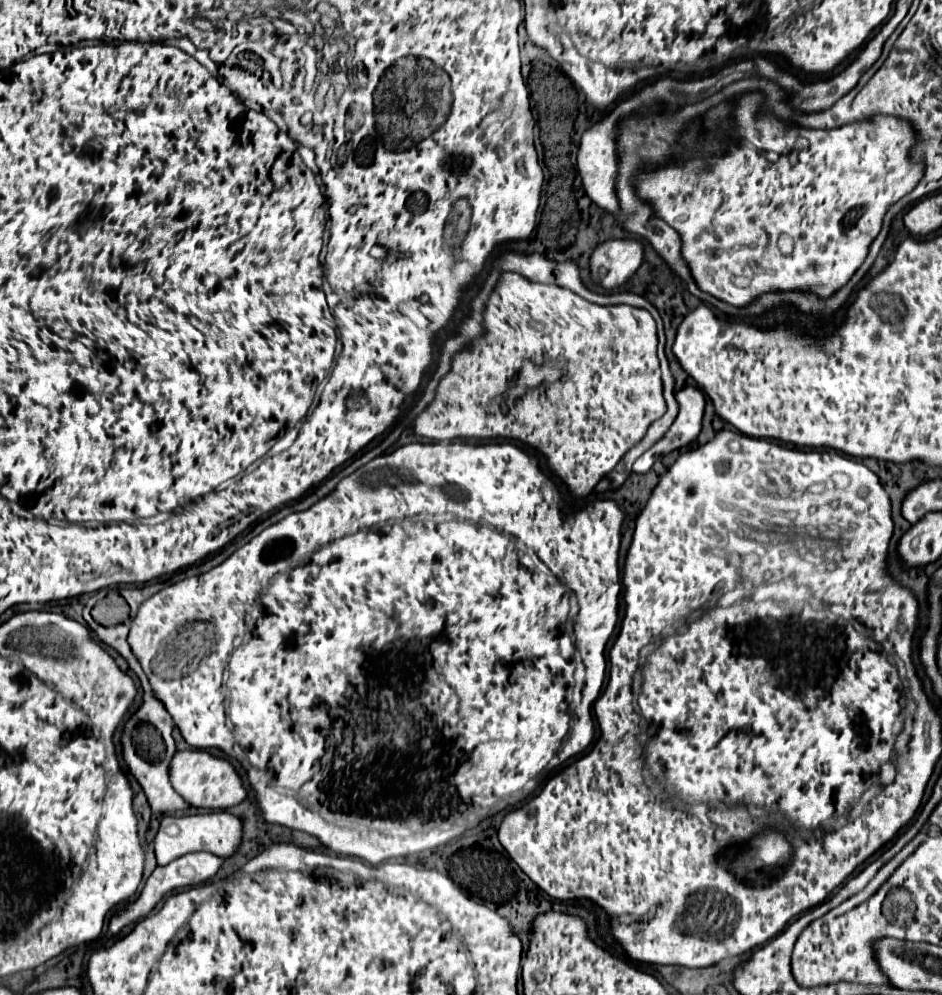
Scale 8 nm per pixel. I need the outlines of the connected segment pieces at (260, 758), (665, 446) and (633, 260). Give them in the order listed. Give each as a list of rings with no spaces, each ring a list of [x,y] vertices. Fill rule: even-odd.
[[[466,441],[410,443],[404,447],[398,447],[390,455],[380,455],[372,459],[370,463],[354,471],[352,475],[344,477],[338,483],[338,487],[332,493],[328,493],[324,499],[320,499],[306,511],[292,513],[284,517],[282,521],[270,525],[268,529],[258,533],[252,541],[248,541],[244,547],[234,551],[218,567],[202,575],[186,577],[178,583],[166,585],[162,591],[158,591],[156,595],[152,595],[148,601],[140,605],[138,615],[132,621],[128,643],[134,655],[140,659],[140,665],[156,697],[164,703],[164,707],[172,715],[186,743],[196,749],[218,747],[226,755],[240,759],[240,763],[248,771],[248,781],[252,789],[256,791],[256,799],[268,823],[278,823],[288,829],[310,833],[336,853],[358,857],[370,865],[380,865],[394,857],[404,857],[404,855],[420,853],[426,849],[434,849],[458,837],[462,831],[466,831],[466,819],[470,819],[470,827],[474,827],[474,819],[480,823],[484,817],[494,815],[498,809],[502,809],[504,797],[516,793],[532,777],[540,775],[542,769],[552,759],[552,755],[558,751],[558,747],[562,749],[562,755],[566,755],[568,759],[572,755],[582,753],[592,743],[592,737],[594,737],[592,705],[600,695],[600,689],[604,683],[604,671],[606,671],[604,647],[618,619],[618,595],[622,587],[620,575],[618,575],[618,547],[620,547],[622,517],[624,515],[616,507],[616,503],[594,501],[586,507],[572,509],[568,513],[568,519],[562,519],[558,485],[546,473],[542,473],[536,459],[532,459],[526,451],[518,449],[516,445],[510,445],[510,443],[470,445]],[[438,513],[452,513],[454,519],[446,519],[448,515],[438,515]],[[530,547],[532,551],[536,551],[540,561],[550,569],[550,575],[536,569],[534,561],[526,553],[526,549]],[[564,587],[568,587],[576,595],[576,601],[580,607],[572,629],[576,637],[576,647],[586,667],[586,683],[582,689],[582,699],[576,707],[576,717],[574,717],[572,727],[570,727],[570,715],[572,715],[570,693],[572,693],[572,683],[574,683],[572,681],[574,643],[568,629],[570,593]],[[278,591],[290,591],[290,595],[282,599]],[[462,643],[478,643],[478,647],[462,647]],[[190,657],[192,659],[202,657],[202,659],[198,659],[196,665],[190,665]],[[226,665],[228,665],[230,677],[224,689],[222,671]],[[226,691],[232,699],[232,705],[230,705],[232,723],[234,723],[232,731],[226,727],[226,709],[224,709]],[[470,717],[474,721],[464,723]],[[372,817],[382,819],[382,821],[374,821],[374,843],[372,843]]]
[[[686,387],[676,393],[676,399],[680,403],[680,413],[670,431],[662,437],[662,441],[654,443],[642,457],[634,463],[634,473],[648,473],[648,469],[654,465],[654,461],[674,449],[682,449],[690,443],[694,443],[702,431],[702,419],[706,409],[706,395],[698,387]]]
[[[610,239],[594,249],[590,259],[590,275],[596,283],[600,281],[602,287],[614,289],[636,273],[636,269],[642,265],[642,259],[644,259],[644,245],[638,239]]]

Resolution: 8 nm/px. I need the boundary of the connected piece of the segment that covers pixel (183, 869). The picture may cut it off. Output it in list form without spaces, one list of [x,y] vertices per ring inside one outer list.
[[[190,853],[190,855],[182,855],[182,857],[174,859],[172,863],[164,865],[164,867],[156,867],[154,873],[148,877],[148,881],[146,881],[146,885],[144,885],[140,897],[136,899],[136,903],[132,903],[128,909],[124,909],[124,911],[120,911],[118,915],[112,917],[112,921],[110,921],[110,931],[112,931],[112,935],[118,935],[126,925],[130,925],[130,923],[134,923],[134,921],[138,921],[138,919],[150,915],[150,911],[156,907],[156,903],[158,903],[166,893],[170,893],[172,889],[200,885],[200,883],[212,879],[212,877],[220,871],[222,863],[224,863],[224,861],[222,861],[220,857],[210,855],[210,853]]]

